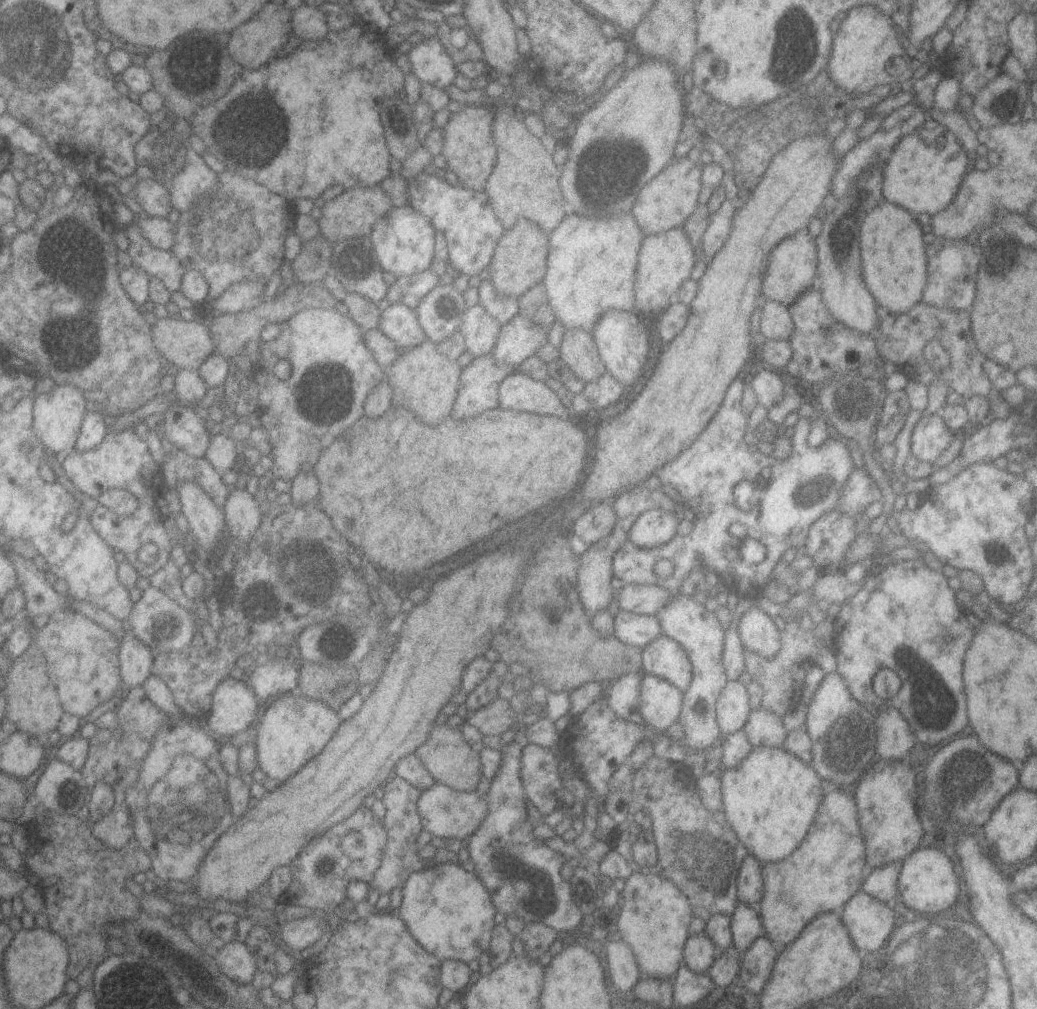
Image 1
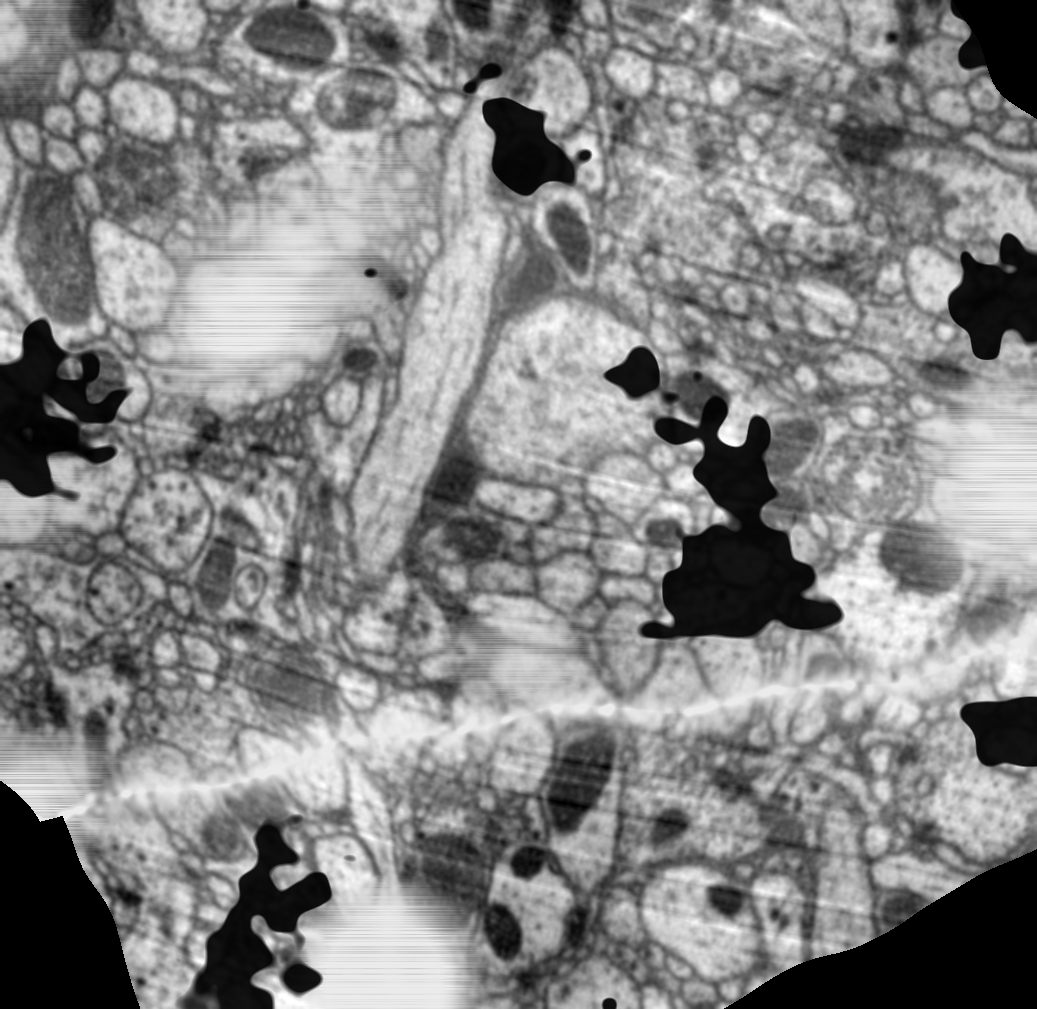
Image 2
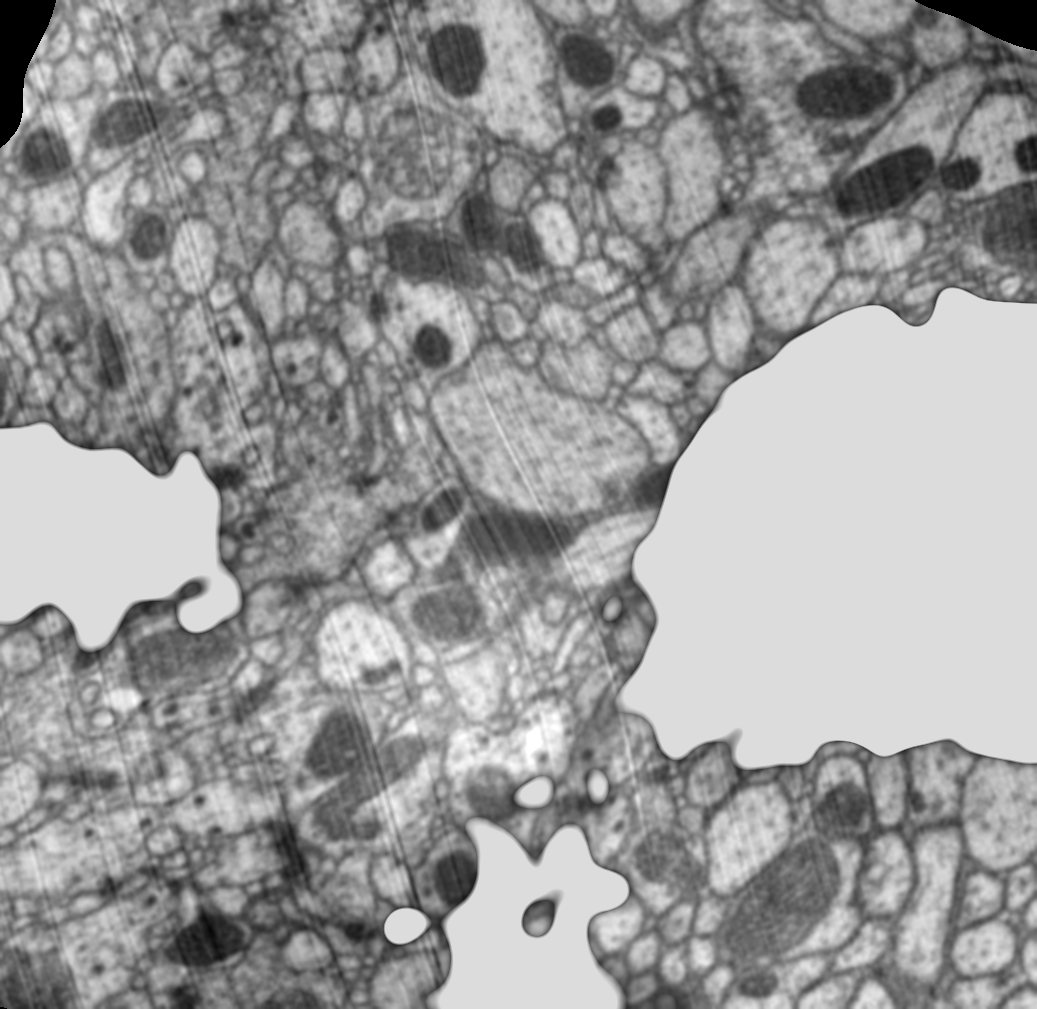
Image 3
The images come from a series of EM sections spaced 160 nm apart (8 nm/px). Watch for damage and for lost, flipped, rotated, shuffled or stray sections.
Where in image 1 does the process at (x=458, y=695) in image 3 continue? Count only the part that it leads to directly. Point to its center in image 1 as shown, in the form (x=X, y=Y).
(x=449, y=758)

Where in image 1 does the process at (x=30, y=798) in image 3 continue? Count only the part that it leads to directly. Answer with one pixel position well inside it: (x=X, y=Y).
(x=38, y=962)

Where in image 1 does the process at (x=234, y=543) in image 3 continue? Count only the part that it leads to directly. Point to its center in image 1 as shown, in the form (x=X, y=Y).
(x=137, y=660)

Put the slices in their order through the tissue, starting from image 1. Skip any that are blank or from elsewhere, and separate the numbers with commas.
1, 2, 3

